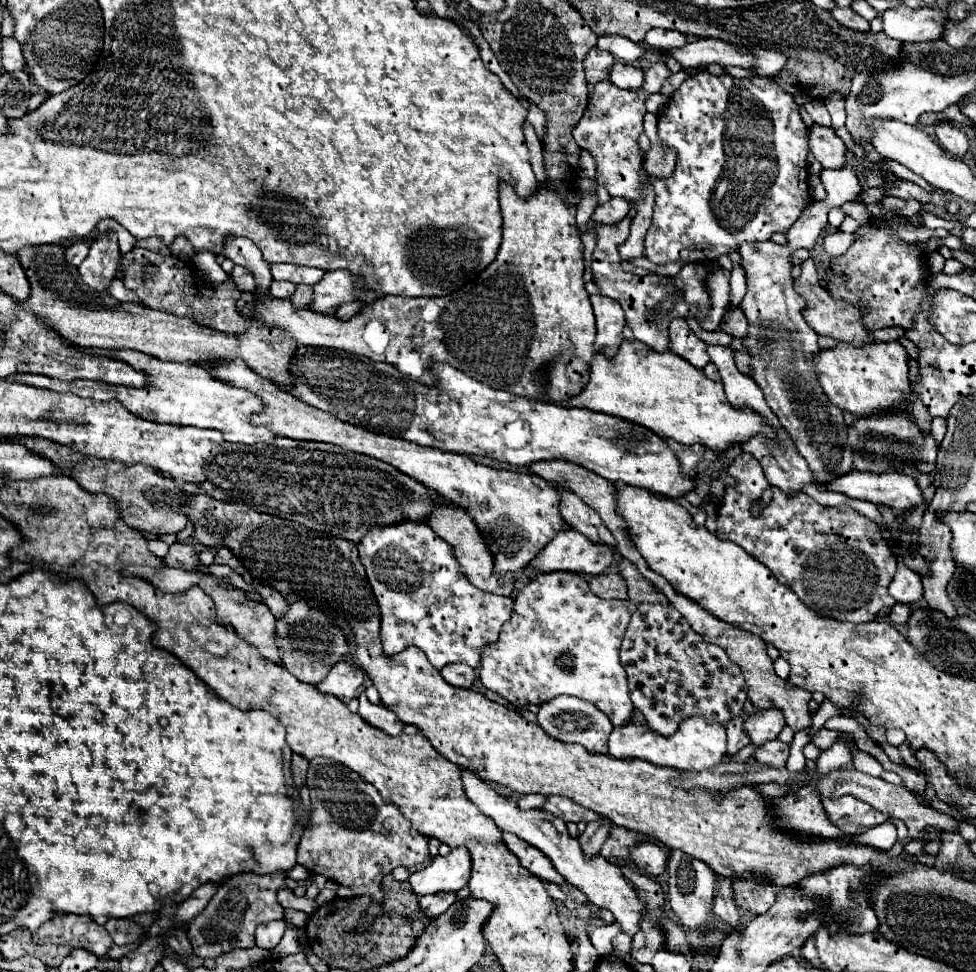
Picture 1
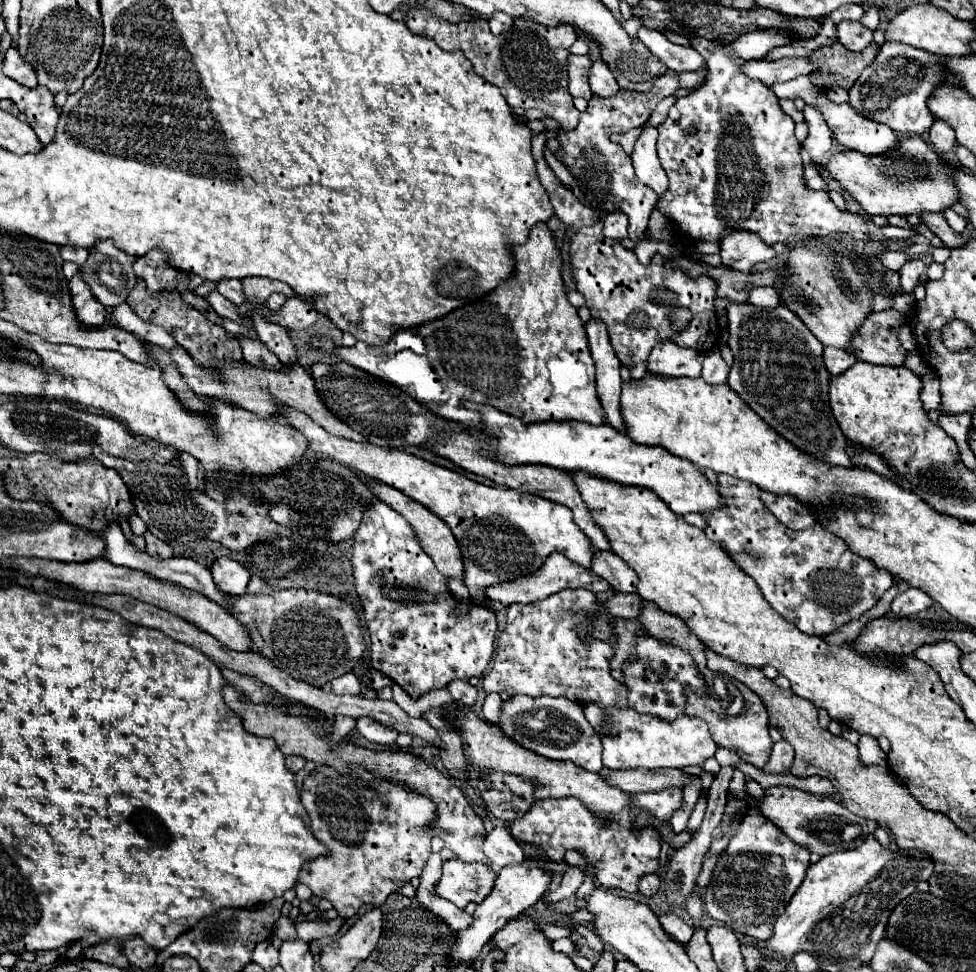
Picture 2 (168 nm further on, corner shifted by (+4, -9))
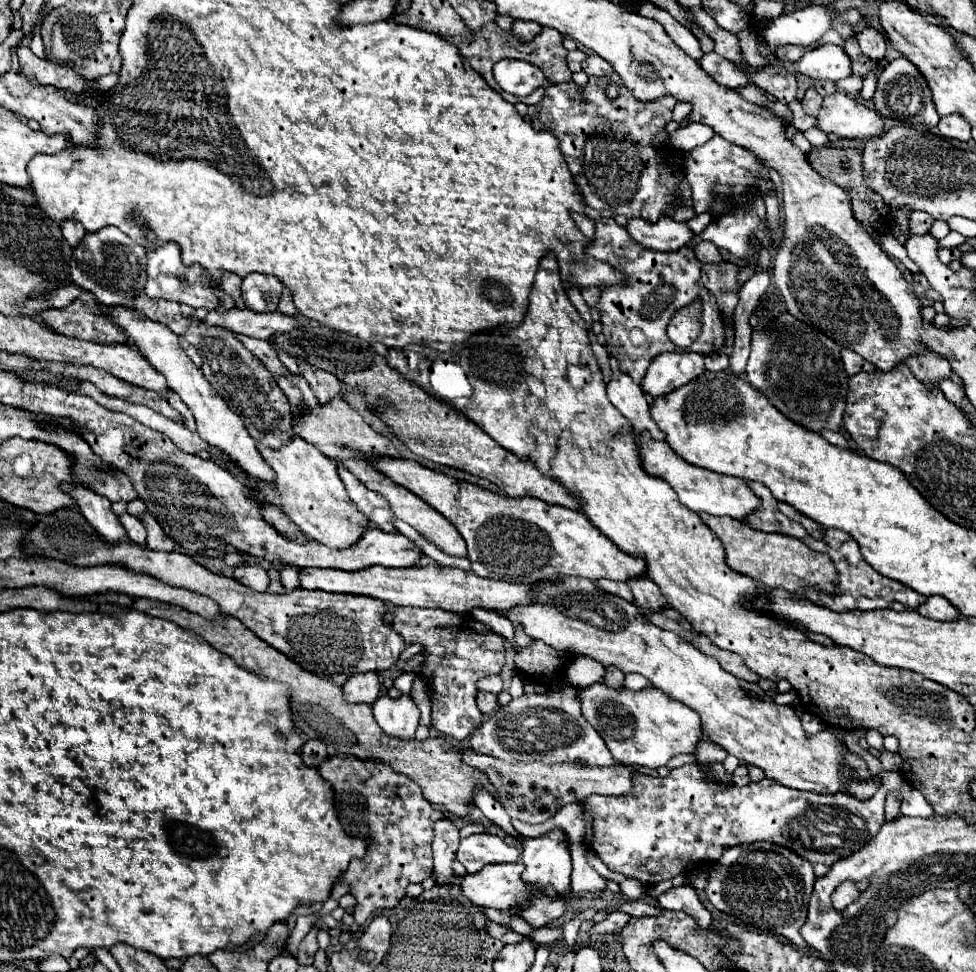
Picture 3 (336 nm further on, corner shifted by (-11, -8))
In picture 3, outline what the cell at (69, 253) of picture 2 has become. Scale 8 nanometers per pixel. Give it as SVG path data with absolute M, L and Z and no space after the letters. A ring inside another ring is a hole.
M63 220L63 224L61 224L61 232L63 232L63 238L65 238L71 246L79 244L79 242L83 240L83 236L87 234L85 228L83 228L81 224L75 224L73 220Z

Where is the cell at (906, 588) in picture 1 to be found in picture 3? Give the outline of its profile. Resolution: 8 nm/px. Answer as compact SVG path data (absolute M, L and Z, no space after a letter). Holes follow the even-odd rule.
M929 596L925 604L921 604L917 608L917 612L921 612L927 618L933 620L941 620L941 622L951 622L951 620L959 620L959 612L949 604L949 600L945 600L943 596Z

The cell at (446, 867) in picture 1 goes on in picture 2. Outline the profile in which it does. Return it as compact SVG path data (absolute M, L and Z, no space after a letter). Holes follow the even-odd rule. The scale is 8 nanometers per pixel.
M448 859L444 863L444 875L436 883L436 893L464 909L470 901L480 903L492 891L494 879L494 869L484 863Z

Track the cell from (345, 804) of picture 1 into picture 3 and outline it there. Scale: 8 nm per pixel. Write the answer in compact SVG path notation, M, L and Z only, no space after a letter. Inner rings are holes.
M336 754L319 766L321 776L331 782L335 790L335 810L347 834L369 838L369 850L363 860L351 862L347 872L341 880L351 884L351 894L357 898L355 916L373 916L383 908L395 908L399 900L405 896L405 888L411 882L423 882L433 874L433 856L431 856L431 842L433 842L433 824L443 818L441 812L433 808L421 794L421 788L405 774L395 772L388 764L380 760L363 761L349 754Z

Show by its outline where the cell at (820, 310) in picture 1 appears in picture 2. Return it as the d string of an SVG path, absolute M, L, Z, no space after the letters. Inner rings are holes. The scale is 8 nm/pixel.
M896 309L868 313L860 329L852 335L848 353L858 361L868 361L876 365L902 365L908 355L898 343L898 327L904 323L904 315Z

